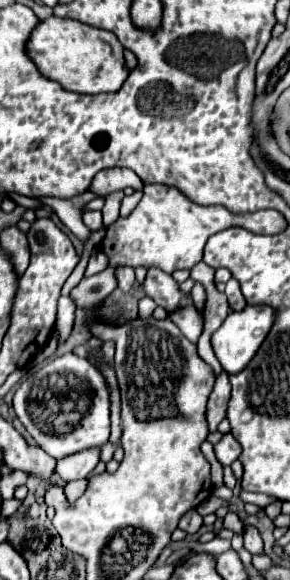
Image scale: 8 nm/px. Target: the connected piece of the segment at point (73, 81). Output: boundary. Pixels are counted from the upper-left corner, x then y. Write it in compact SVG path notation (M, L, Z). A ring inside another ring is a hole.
M48 17L40 21L26 43L26 53L38 71L50 79L60 83L66 91L76 93L102 93L102 91L118 91L122 79L128 77L128 67L124 65L122 45L114 33L106 29L96 29L86 23L74 19Z

